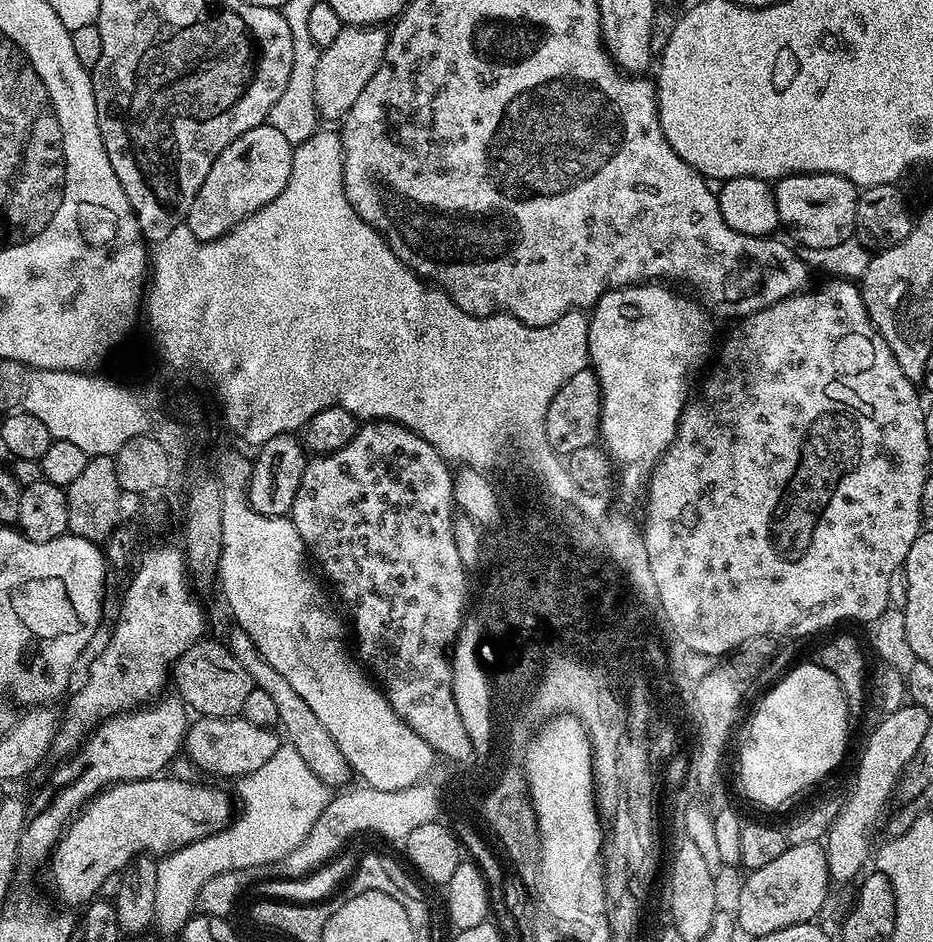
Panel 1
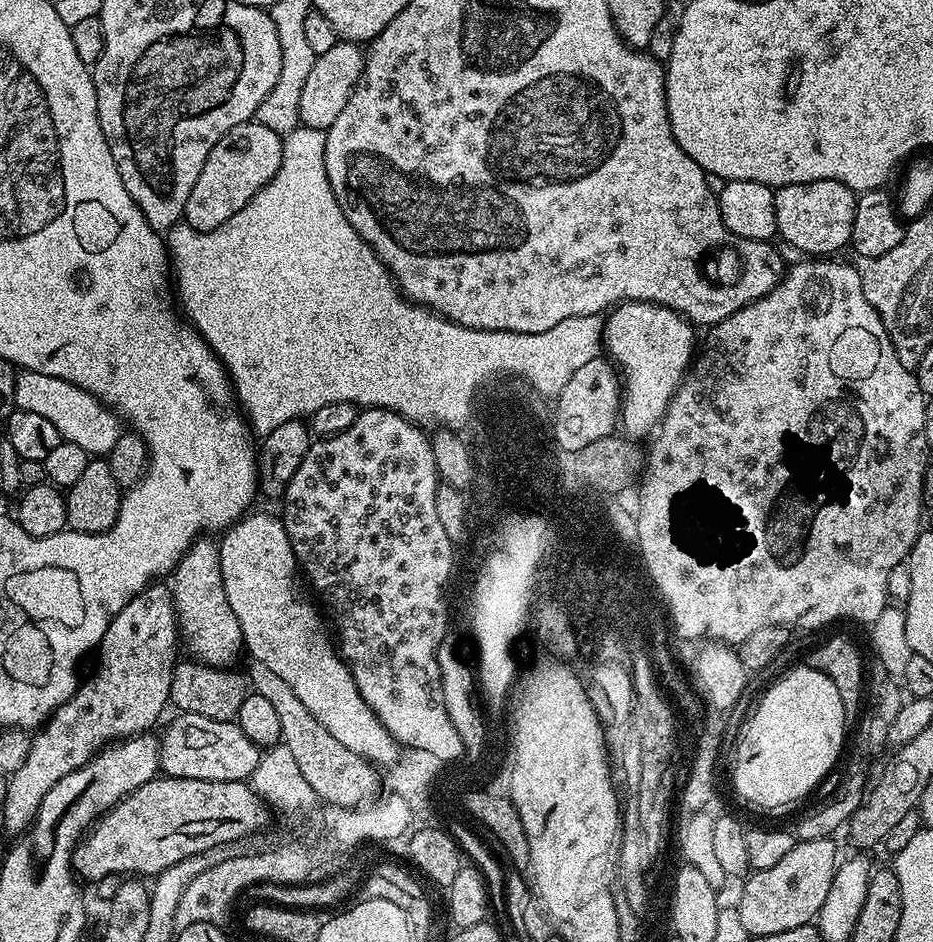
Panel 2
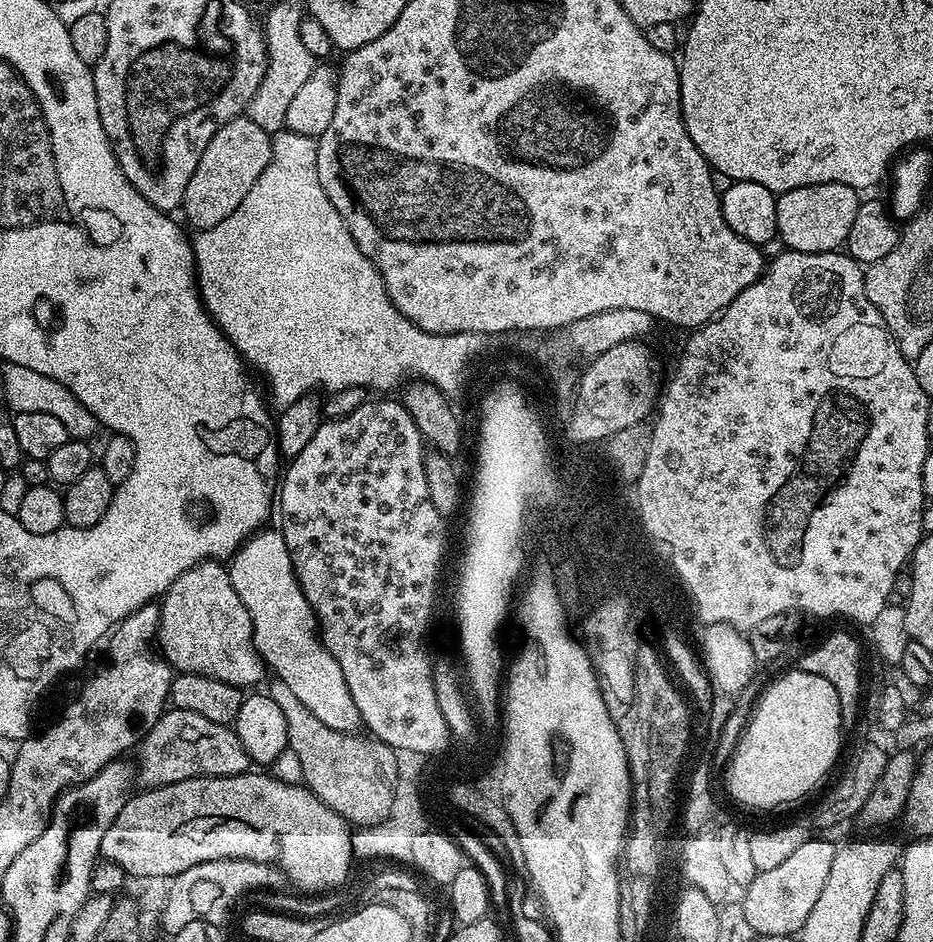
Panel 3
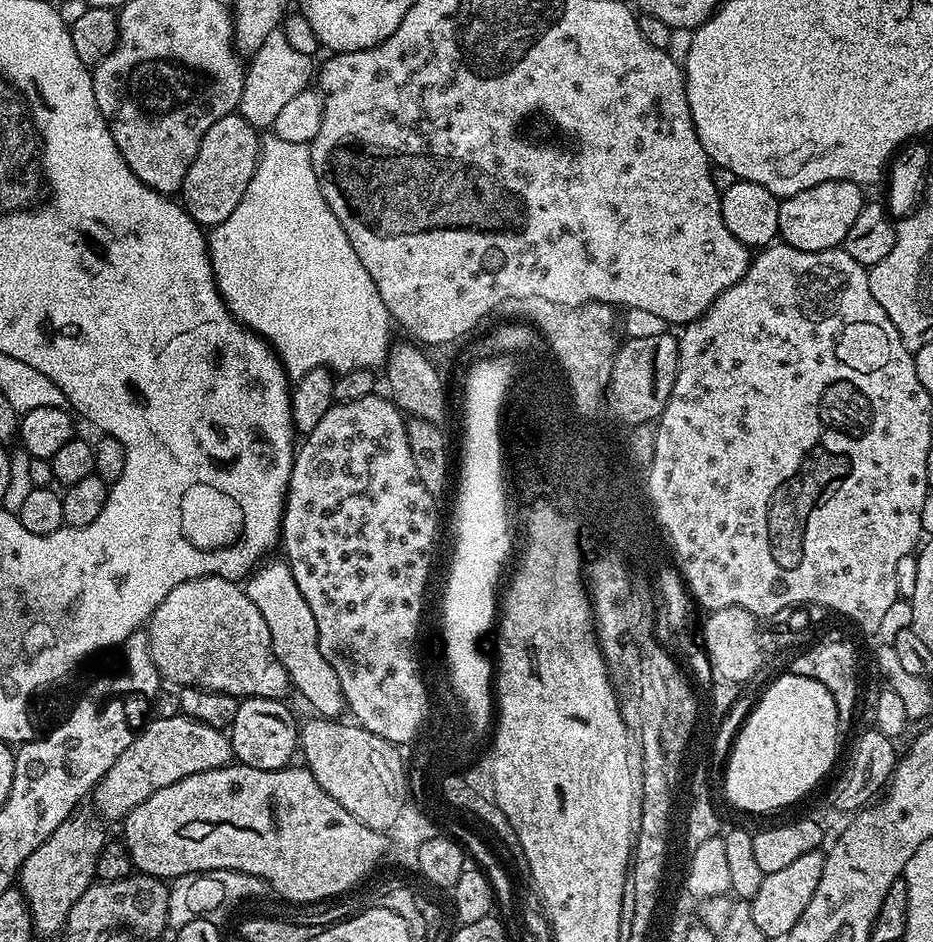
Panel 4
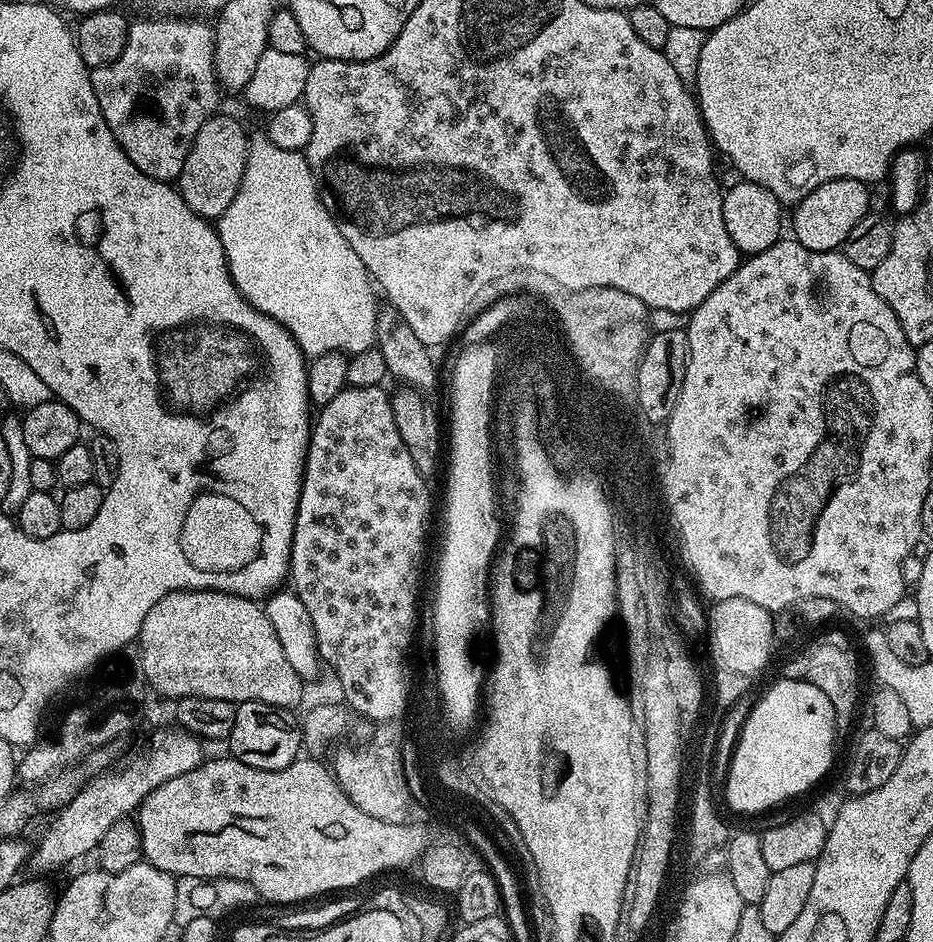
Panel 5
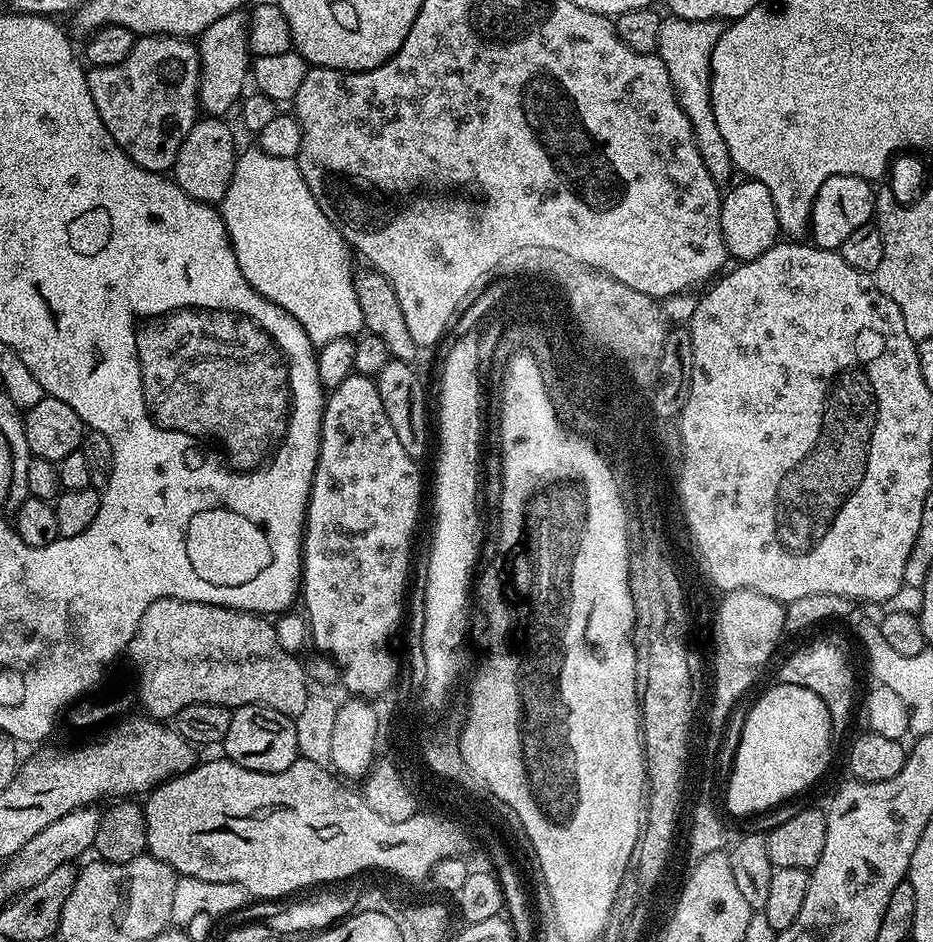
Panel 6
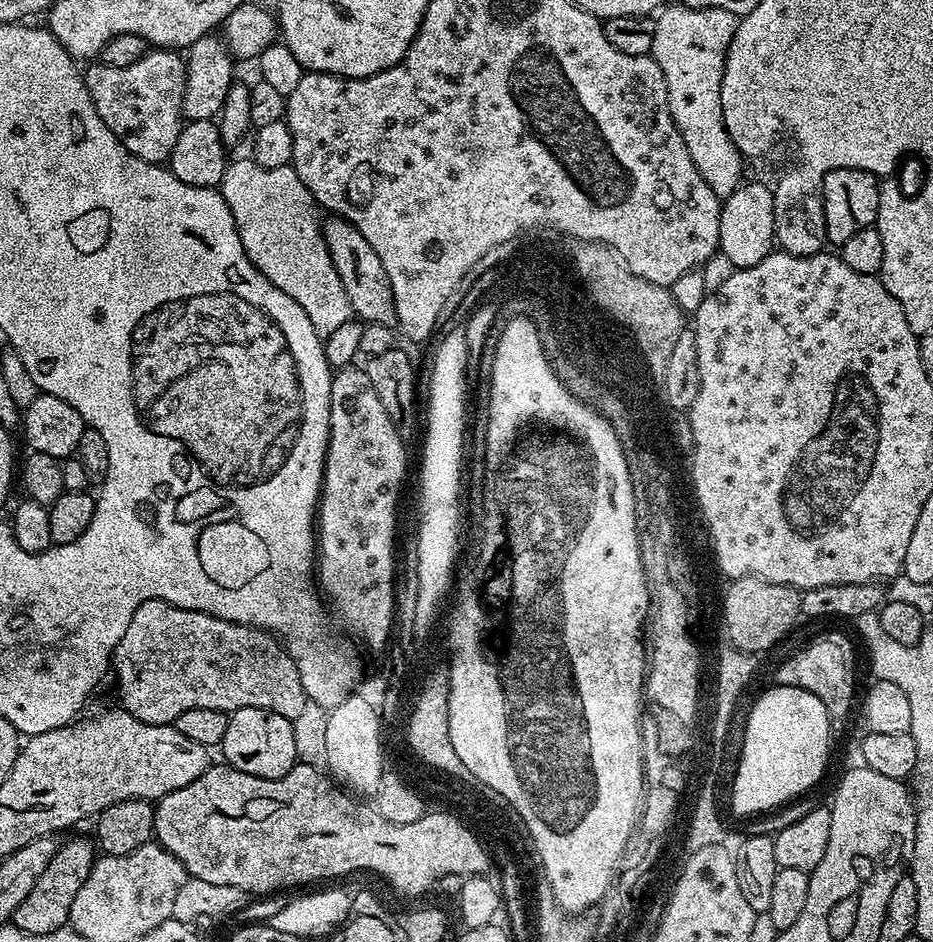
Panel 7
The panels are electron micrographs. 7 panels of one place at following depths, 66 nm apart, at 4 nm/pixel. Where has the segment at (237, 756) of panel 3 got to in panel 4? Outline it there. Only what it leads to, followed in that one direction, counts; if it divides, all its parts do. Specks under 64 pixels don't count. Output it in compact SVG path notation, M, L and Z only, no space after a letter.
M183 714L149 719L134 742L115 759L110 770L92 791L94 809L105 821L121 821L134 806L146 802L150 794L170 786L190 774L202 774L211 768L225 768L233 763L232 742L227 731L206 726Z

